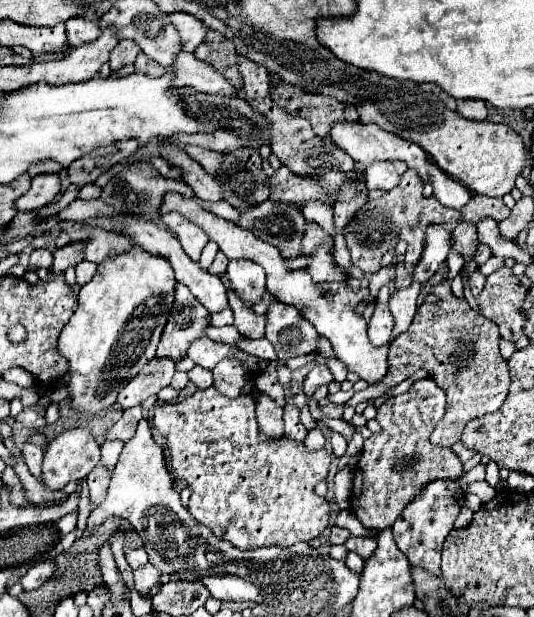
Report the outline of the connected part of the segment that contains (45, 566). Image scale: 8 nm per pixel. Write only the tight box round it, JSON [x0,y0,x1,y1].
[19,560,55,590]

